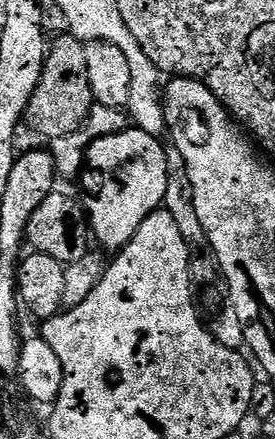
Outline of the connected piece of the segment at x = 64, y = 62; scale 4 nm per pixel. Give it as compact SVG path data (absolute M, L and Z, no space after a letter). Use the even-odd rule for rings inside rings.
M67 32L61 34L61 38L56 38L53 42L51 39L47 47L44 71L40 73L38 88L34 88L34 96L30 96L30 104L23 116L26 126L34 133L48 138L47 140L75 135L83 127L89 111L94 106L83 56L85 43L79 42Z

